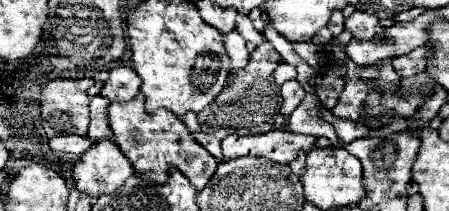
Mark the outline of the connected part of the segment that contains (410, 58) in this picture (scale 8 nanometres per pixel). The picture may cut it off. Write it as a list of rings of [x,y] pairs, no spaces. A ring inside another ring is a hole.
[[[416,48],[414,52],[406,54],[406,56],[398,56],[392,60],[392,66],[396,70],[398,76],[414,76],[418,72],[426,70],[426,56],[428,56],[430,48]]]

